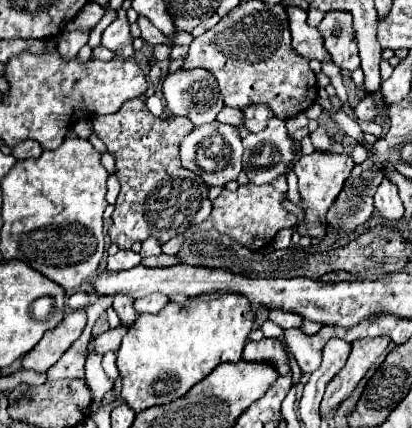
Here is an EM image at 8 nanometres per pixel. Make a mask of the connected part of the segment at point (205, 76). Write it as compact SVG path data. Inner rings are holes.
M205 68L169 74L163 82L163 98L173 116L185 116L195 126L213 122L225 106L215 76Z

